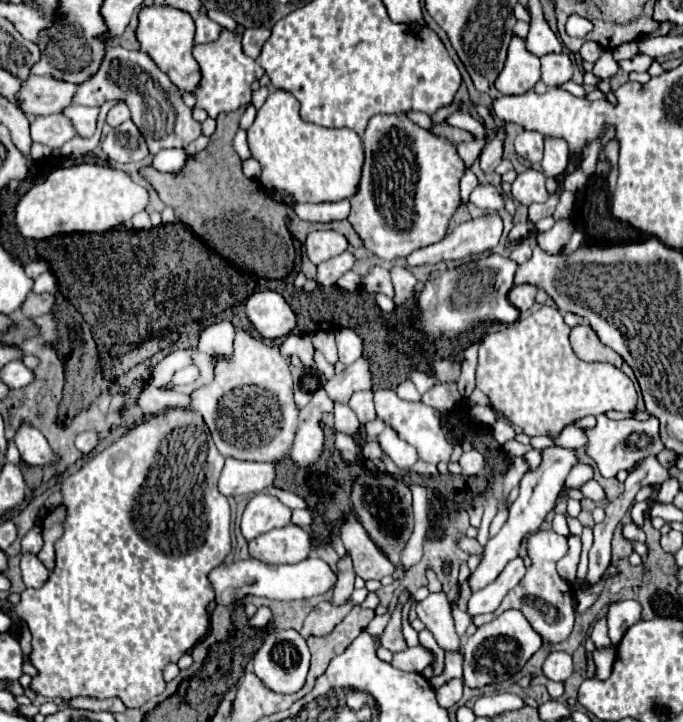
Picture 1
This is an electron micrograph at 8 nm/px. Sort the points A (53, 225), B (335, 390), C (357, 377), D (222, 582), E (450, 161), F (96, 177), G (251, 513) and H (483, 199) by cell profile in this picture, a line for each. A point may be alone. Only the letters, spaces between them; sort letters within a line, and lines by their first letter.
A F
B C
D
E
G
H

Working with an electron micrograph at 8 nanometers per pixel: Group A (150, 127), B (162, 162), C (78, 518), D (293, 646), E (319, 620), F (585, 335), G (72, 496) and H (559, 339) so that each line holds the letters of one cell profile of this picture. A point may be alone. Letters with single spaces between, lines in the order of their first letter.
A
B
C G
D
E
F
H

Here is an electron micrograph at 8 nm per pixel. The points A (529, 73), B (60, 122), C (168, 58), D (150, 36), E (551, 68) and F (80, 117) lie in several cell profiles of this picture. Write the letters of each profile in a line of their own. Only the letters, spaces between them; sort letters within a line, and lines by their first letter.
A
B
C D
E
F

